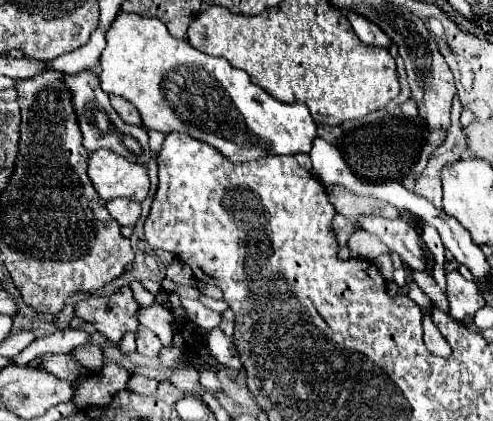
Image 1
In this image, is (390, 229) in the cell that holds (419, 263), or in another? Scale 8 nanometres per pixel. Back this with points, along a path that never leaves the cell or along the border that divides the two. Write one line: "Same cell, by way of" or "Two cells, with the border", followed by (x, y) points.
Same cell, by way of (413, 260), (398, 244), (401, 232)

